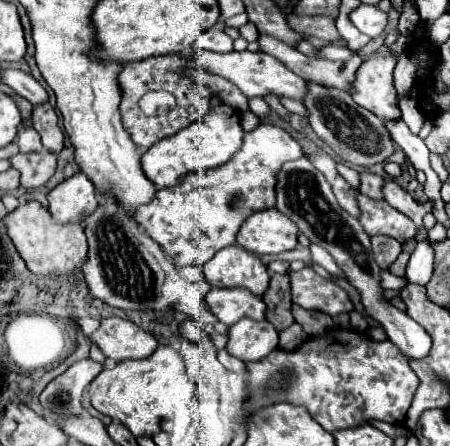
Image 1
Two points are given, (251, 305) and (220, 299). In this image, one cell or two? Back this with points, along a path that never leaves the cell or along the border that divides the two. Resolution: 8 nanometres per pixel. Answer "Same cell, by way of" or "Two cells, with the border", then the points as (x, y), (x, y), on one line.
Same cell, by way of (239, 297)

